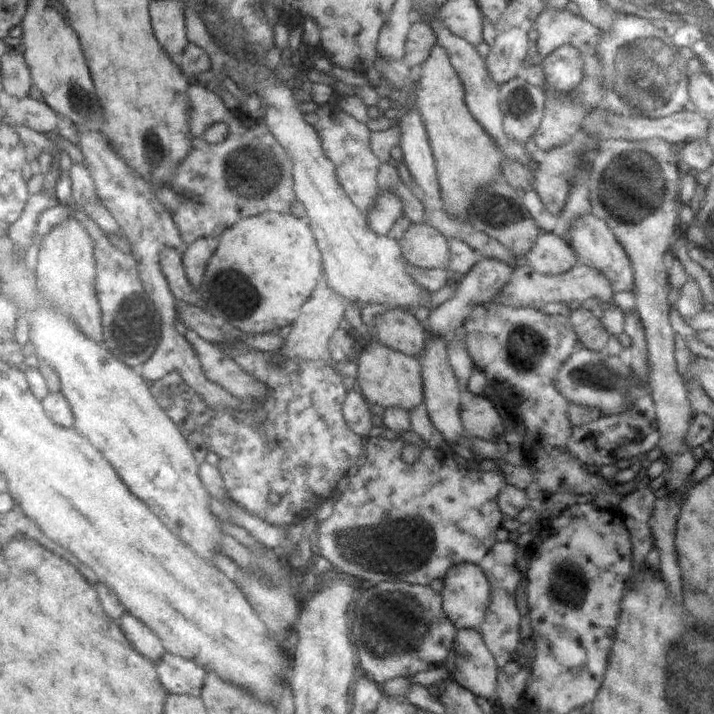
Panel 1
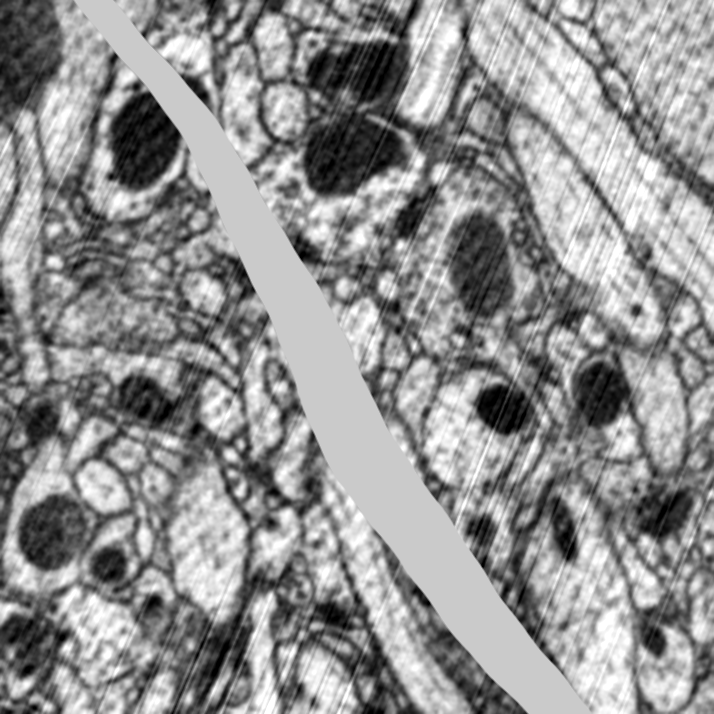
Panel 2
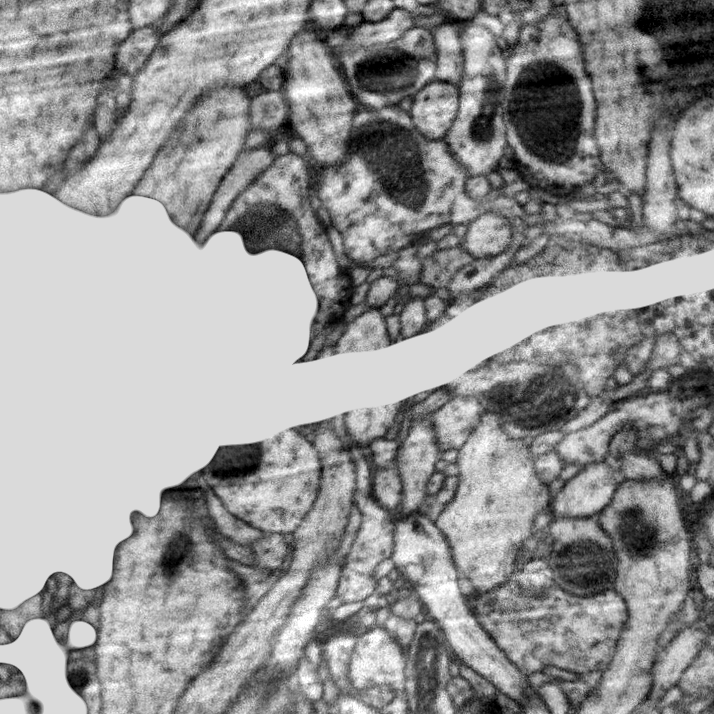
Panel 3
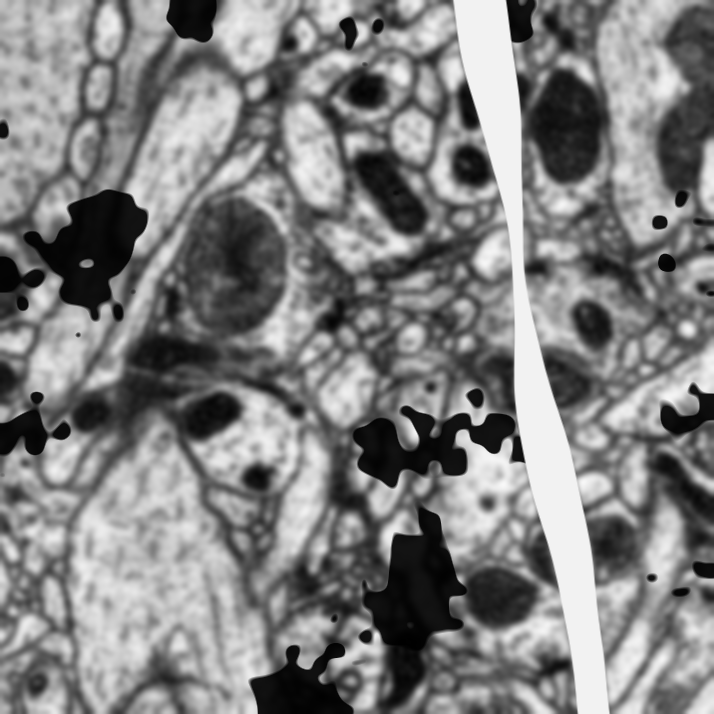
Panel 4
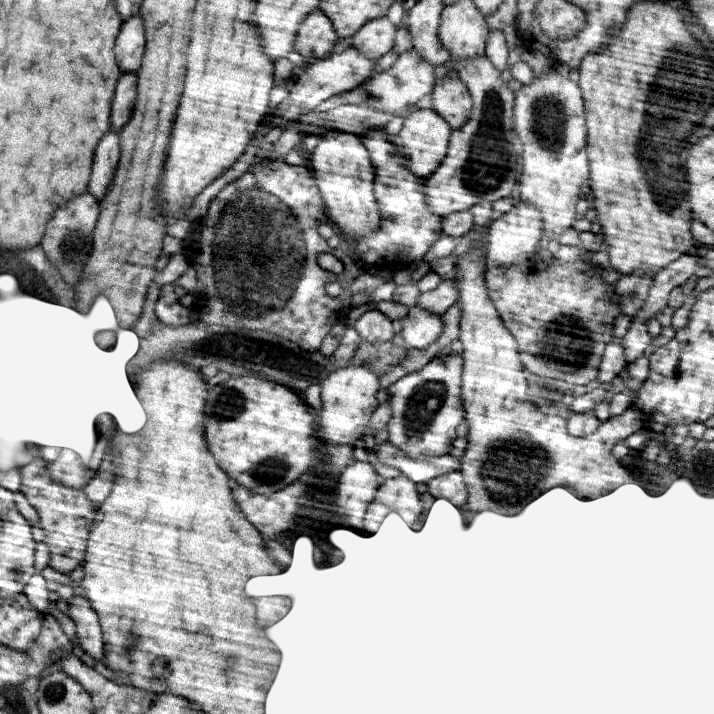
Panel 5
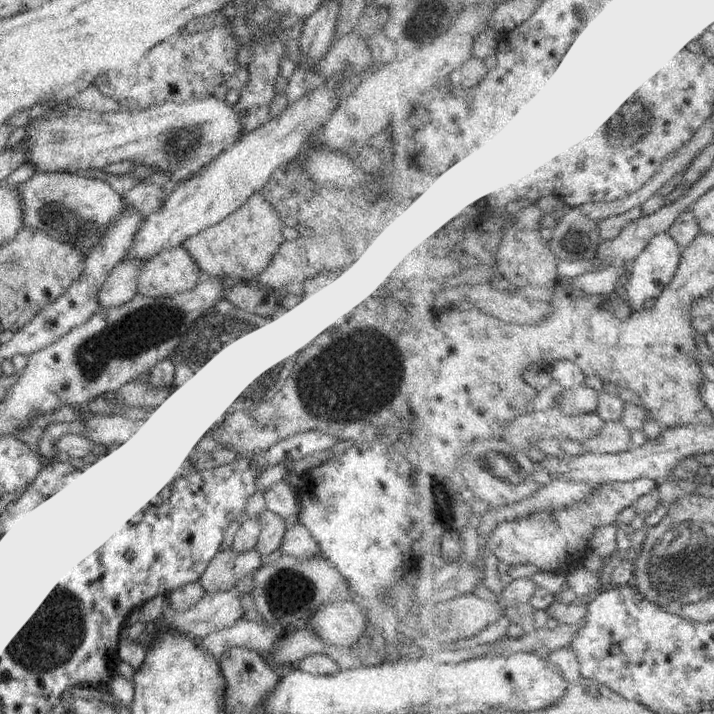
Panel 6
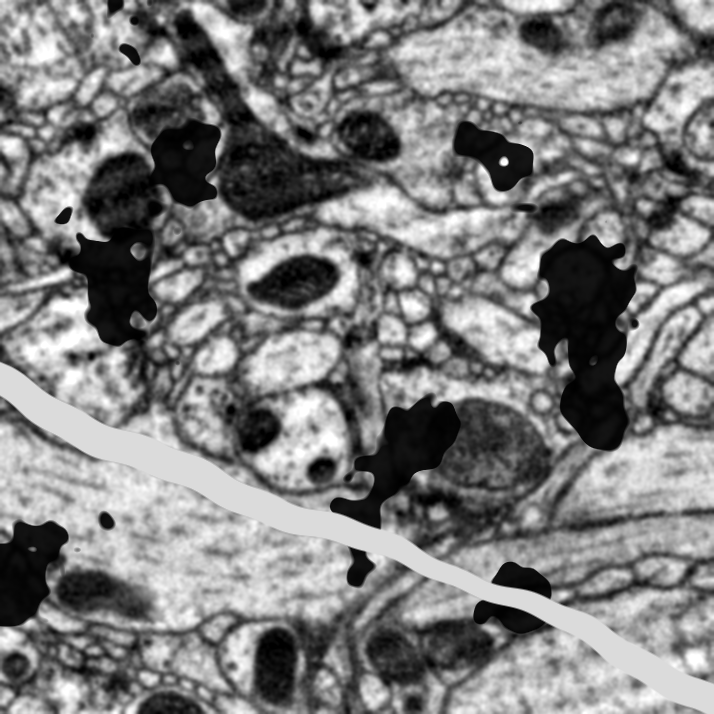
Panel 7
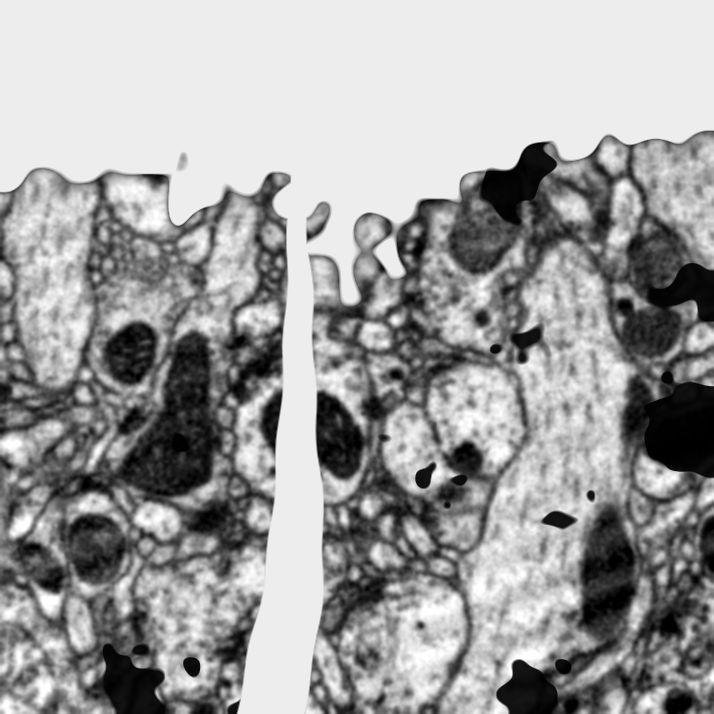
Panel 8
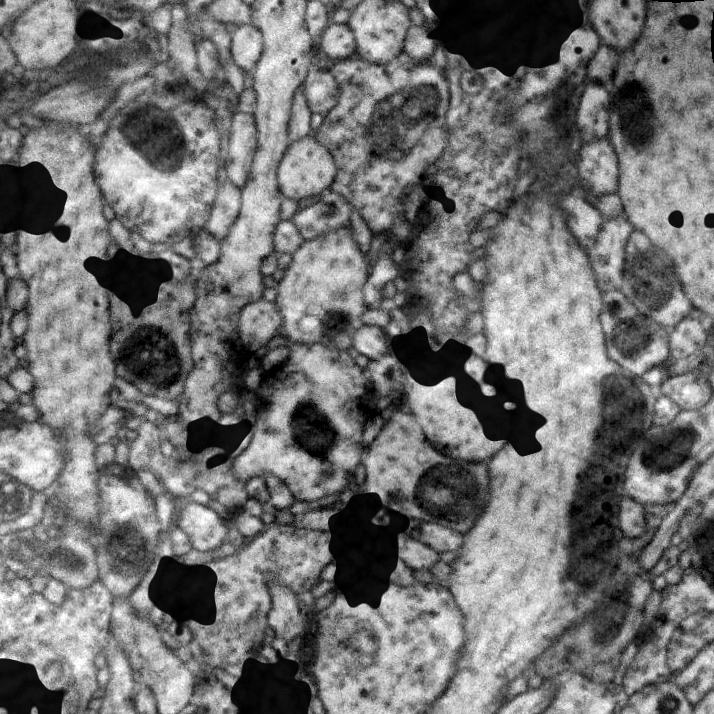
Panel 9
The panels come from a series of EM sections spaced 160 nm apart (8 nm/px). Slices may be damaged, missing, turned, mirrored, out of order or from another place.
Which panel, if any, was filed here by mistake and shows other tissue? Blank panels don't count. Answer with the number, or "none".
6

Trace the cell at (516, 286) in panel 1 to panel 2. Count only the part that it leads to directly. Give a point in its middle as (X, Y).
(96, 432)

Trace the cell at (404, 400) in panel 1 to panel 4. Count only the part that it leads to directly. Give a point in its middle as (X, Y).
(347, 396)

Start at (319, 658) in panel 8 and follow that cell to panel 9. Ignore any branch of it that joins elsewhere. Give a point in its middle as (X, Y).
(286, 620)

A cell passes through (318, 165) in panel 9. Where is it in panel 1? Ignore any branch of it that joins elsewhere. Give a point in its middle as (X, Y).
(465, 594)

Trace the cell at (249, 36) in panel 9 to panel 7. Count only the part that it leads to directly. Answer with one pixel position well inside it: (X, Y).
(706, 209)

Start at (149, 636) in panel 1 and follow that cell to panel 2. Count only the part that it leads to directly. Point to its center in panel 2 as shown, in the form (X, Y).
(618, 90)

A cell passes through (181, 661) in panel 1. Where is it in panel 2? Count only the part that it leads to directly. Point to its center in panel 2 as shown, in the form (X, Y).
(587, 43)

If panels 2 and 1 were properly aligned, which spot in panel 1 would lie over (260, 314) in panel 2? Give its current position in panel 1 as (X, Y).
(433, 412)

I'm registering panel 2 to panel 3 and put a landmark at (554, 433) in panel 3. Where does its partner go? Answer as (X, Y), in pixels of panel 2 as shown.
(139, 433)

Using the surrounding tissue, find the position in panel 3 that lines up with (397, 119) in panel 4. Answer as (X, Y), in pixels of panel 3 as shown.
(415, 97)

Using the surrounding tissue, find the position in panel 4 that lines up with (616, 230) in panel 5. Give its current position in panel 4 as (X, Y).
(628, 228)

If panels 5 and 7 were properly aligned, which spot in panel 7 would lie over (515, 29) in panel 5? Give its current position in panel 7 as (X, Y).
(694, 179)

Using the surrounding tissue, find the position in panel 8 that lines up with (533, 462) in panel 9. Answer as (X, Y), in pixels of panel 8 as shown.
(550, 463)

